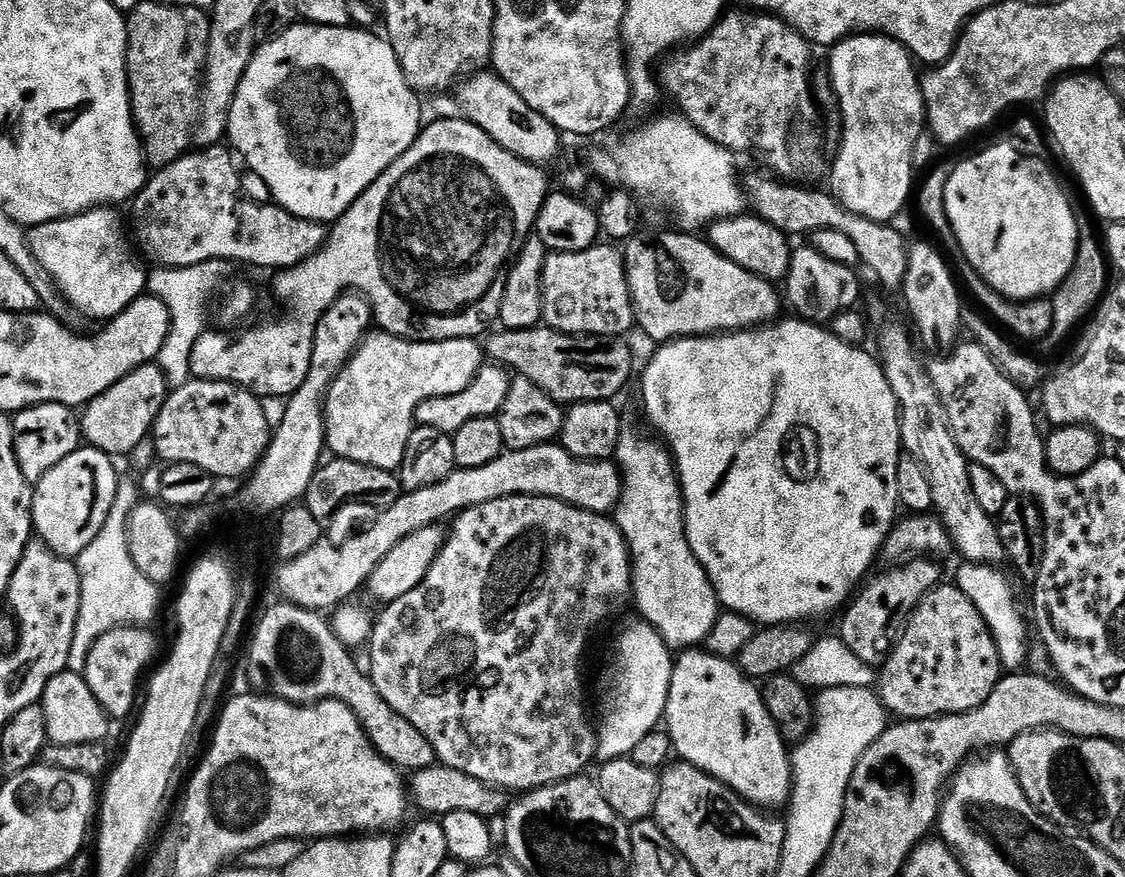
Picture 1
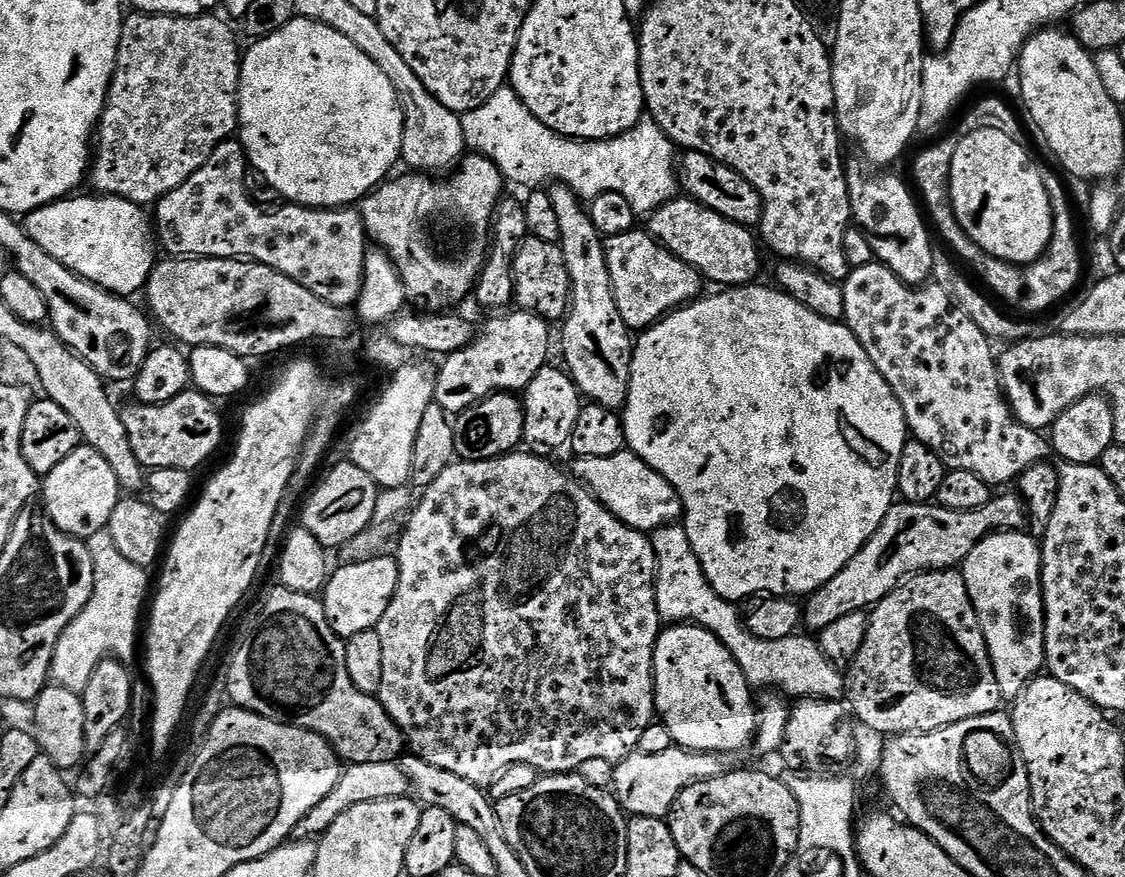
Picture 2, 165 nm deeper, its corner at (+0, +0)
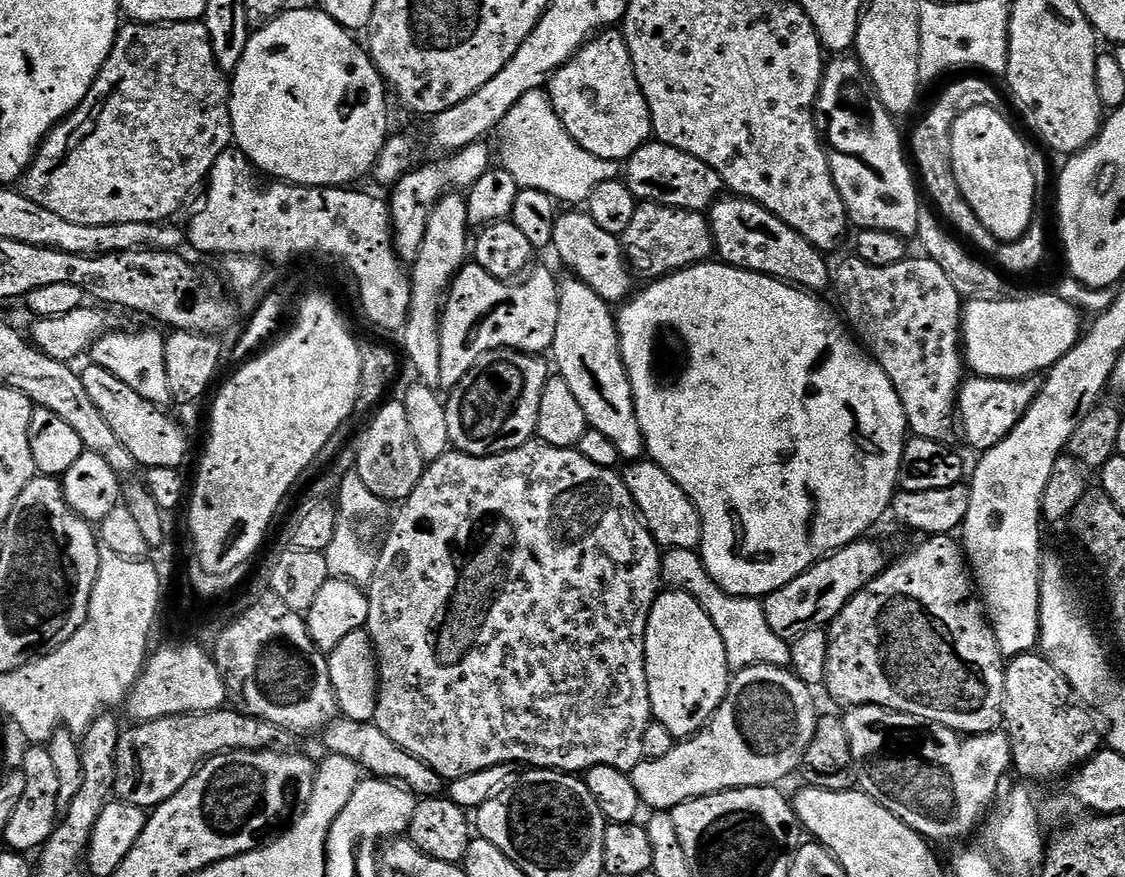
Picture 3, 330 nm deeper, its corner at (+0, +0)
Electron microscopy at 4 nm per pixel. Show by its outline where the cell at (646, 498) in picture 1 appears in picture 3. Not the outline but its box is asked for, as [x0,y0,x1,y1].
[662,548,792,670]

